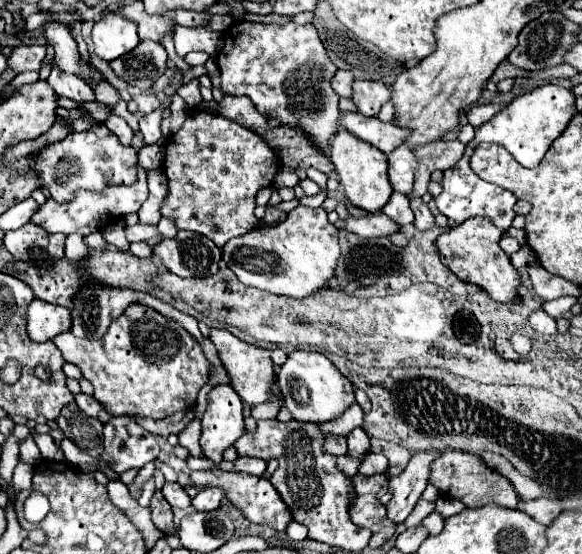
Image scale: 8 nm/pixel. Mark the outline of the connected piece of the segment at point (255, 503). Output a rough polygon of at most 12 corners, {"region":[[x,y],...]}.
{"region":[[192,471],[196,487],[220,487],[254,523],[286,531],[288,505],[264,477]]}

